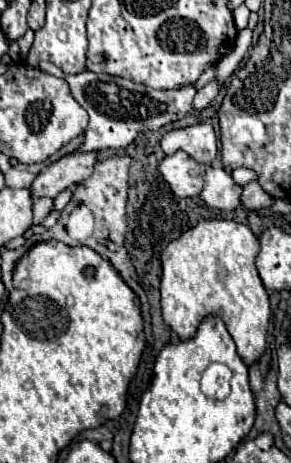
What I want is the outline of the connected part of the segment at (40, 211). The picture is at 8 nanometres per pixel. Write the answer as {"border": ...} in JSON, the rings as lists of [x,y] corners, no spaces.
{"border":[[[39,198],[33,203],[33,224],[37,225],[44,221],[53,209],[53,199]]]}

